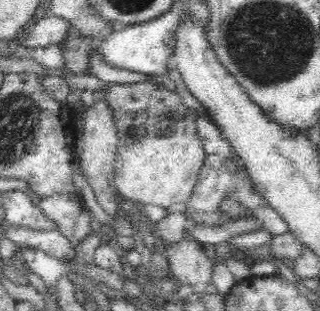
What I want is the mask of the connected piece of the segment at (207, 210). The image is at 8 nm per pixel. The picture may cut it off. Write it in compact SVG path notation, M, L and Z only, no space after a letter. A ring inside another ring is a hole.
M207 156L205 158L205 164L199 172L199 182L189 198L189 202L183 206L183 210L187 212L187 218L189 222L195 222L195 224L207 224L207 226L219 226L219 224L227 224L227 222L233 222L237 218L229 218L227 214L221 214L219 206L223 202L223 198L227 196L233 196L233 200L241 206L245 206L247 210L243 210L243 214L239 218L255 218L261 222L263 230L265 232L271 232L273 236L281 236L281 234L287 234L289 232L289 226L287 222L277 214L277 210L273 210L265 198L255 190L245 166L241 160L237 158L219 158L219 156Z

